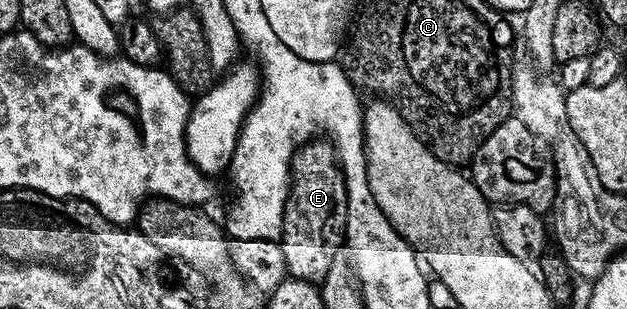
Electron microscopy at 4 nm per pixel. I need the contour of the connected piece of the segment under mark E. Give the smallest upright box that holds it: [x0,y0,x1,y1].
[281,139,347,283]

